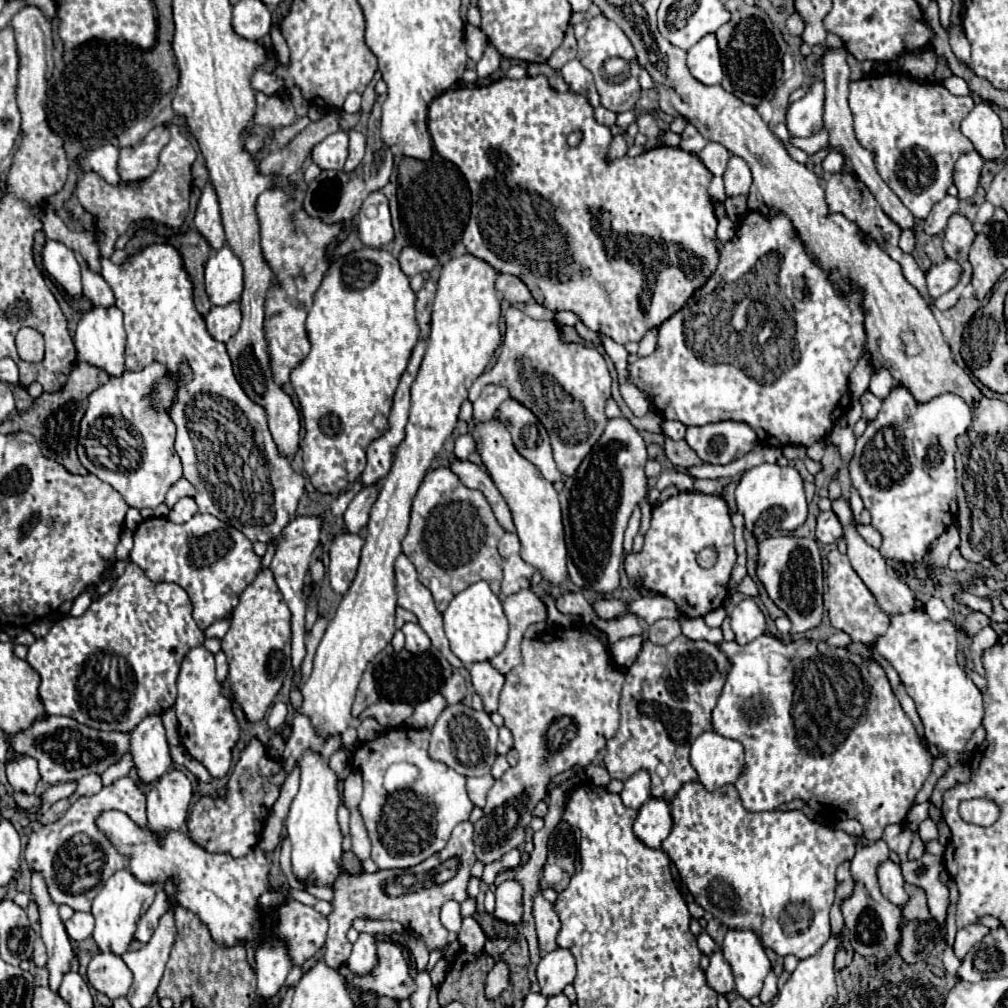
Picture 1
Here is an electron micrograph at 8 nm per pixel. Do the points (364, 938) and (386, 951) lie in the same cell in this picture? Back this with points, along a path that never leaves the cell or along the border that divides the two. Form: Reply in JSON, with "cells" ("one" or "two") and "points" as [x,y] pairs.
{"cells":"two","points":[[351,975],[366,975],[377,964],[376,940],[378,938]]}

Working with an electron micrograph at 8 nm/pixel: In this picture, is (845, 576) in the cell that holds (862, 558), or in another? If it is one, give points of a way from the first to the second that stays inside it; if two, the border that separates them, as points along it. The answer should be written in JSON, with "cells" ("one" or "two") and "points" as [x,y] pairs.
{"cells":"two","points":[[847,554],[855,573],[863,580],[869,591],[875,595],[881,609],[890,616]]}

